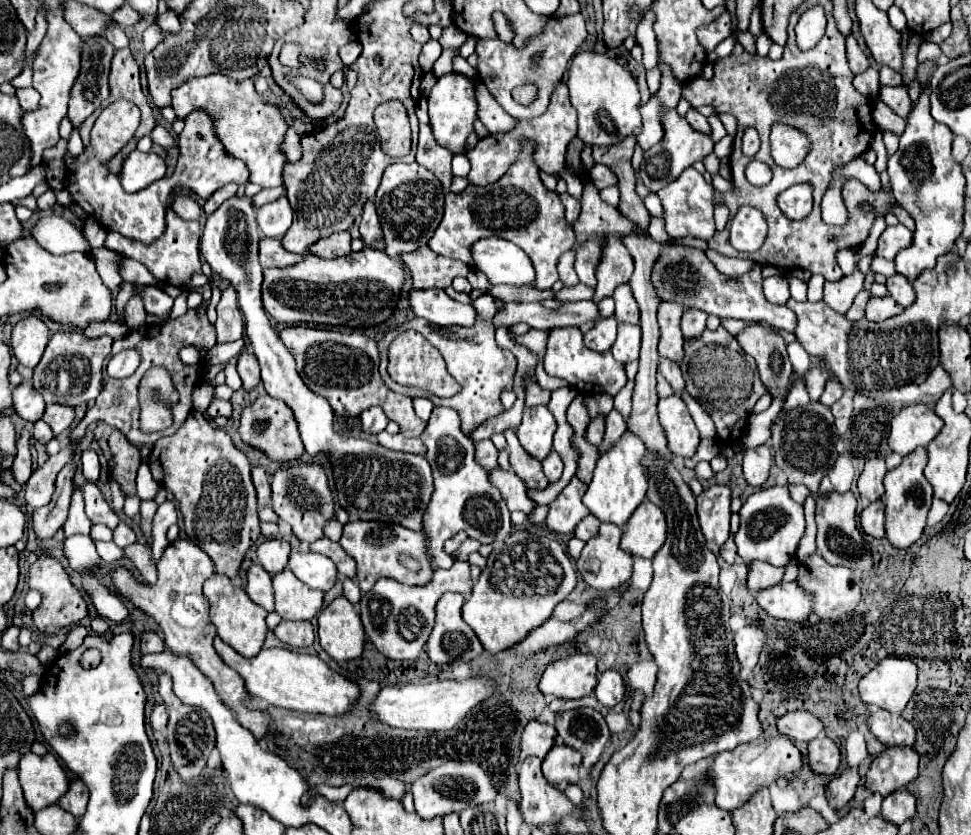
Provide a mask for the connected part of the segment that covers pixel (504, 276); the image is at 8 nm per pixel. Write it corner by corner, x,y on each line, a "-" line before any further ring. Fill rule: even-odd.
497,236
481,238
473,244
473,268
481,270
489,284
527,286
535,280
531,260
521,248

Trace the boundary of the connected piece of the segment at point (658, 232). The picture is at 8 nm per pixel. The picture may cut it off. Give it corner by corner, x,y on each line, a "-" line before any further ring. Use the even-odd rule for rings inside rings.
651,216
649,228
647,228
647,232
651,234
651,238
653,238
653,240
657,240
657,242
661,242
661,244
665,244
665,242
669,240
669,236
667,236
667,232
663,232
663,230
665,230
665,228
663,228
661,220
659,220
659,218
653,218
653,216

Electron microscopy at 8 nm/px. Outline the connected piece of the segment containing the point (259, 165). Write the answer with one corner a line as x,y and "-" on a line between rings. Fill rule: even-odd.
213,74
203,78
193,78
171,92
171,105
177,118
185,120
193,110
203,110
211,116
217,138
221,140
225,152
233,158
245,162
251,172
251,182
261,188
281,186
285,156
279,152
279,146
287,132
287,122
273,102
265,102
257,92
251,80
231,80
229,76

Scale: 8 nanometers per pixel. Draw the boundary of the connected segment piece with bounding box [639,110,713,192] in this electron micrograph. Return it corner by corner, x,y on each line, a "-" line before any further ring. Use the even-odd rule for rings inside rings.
665,110
665,112
661,112
661,124
663,124
663,132
665,134
659,140
659,144
655,144
653,148
649,148
643,154
643,162
641,162
641,170
639,170
639,176
641,176
643,184
651,192
659,192
669,182
673,182
685,168
689,168
693,162
703,160
707,154
713,152
711,138
707,134
695,132
695,128
689,126
689,122
685,118
681,118
677,114
677,110

